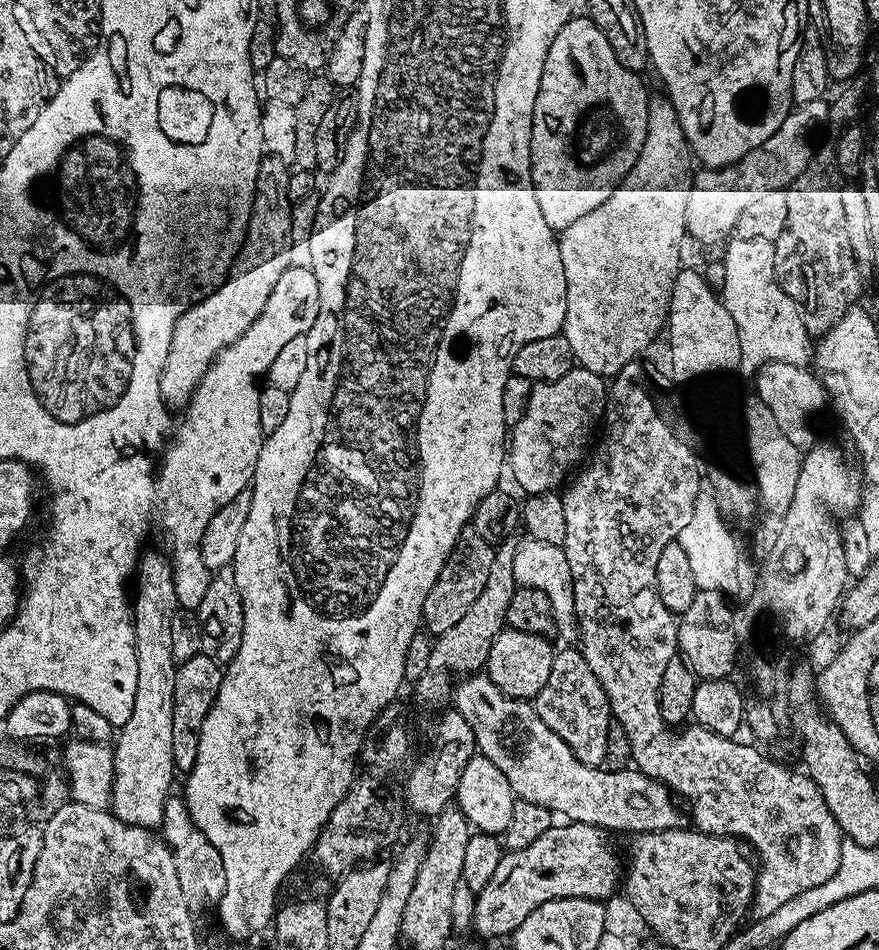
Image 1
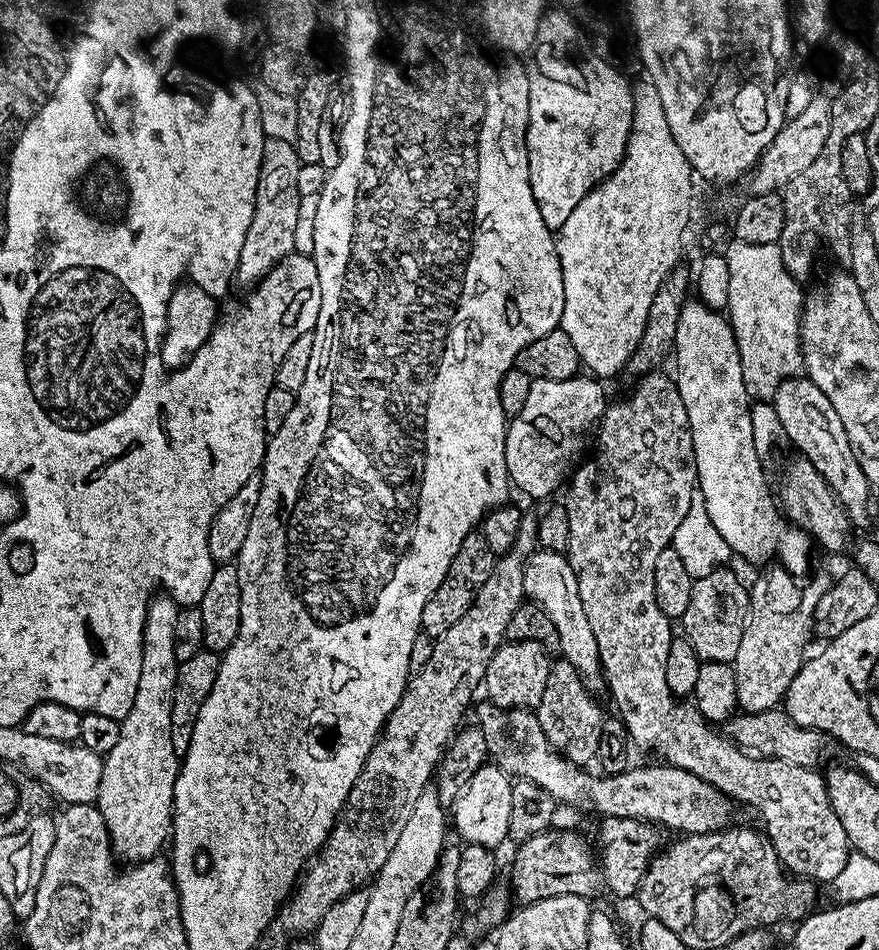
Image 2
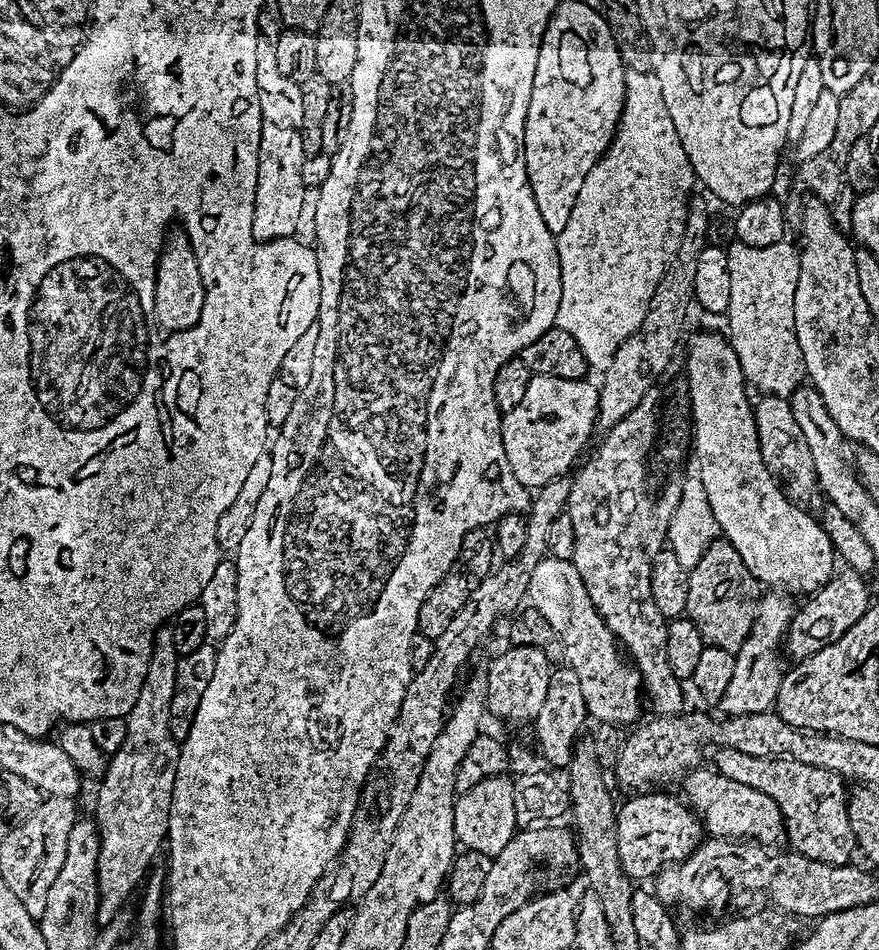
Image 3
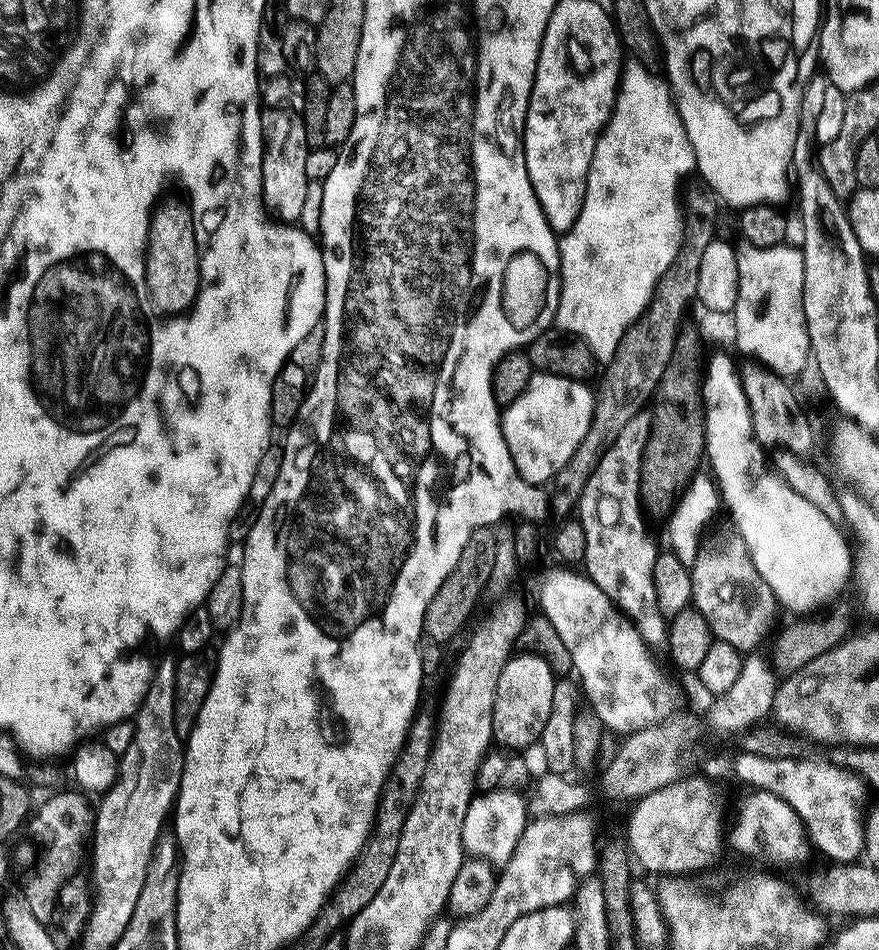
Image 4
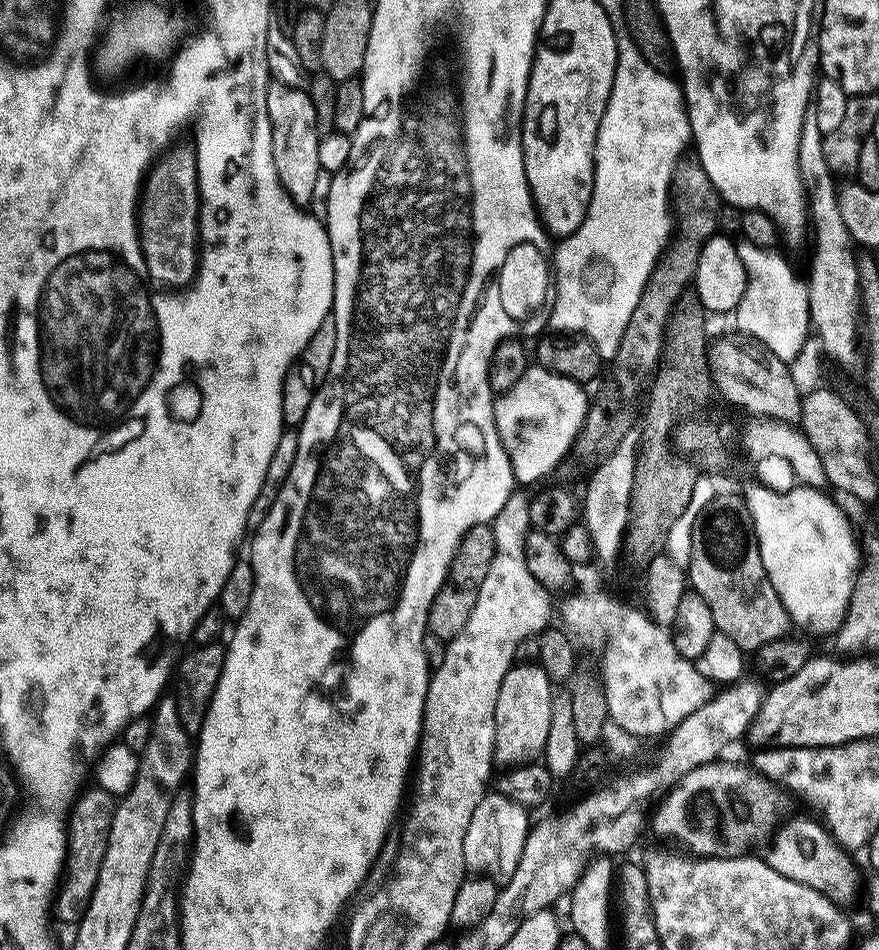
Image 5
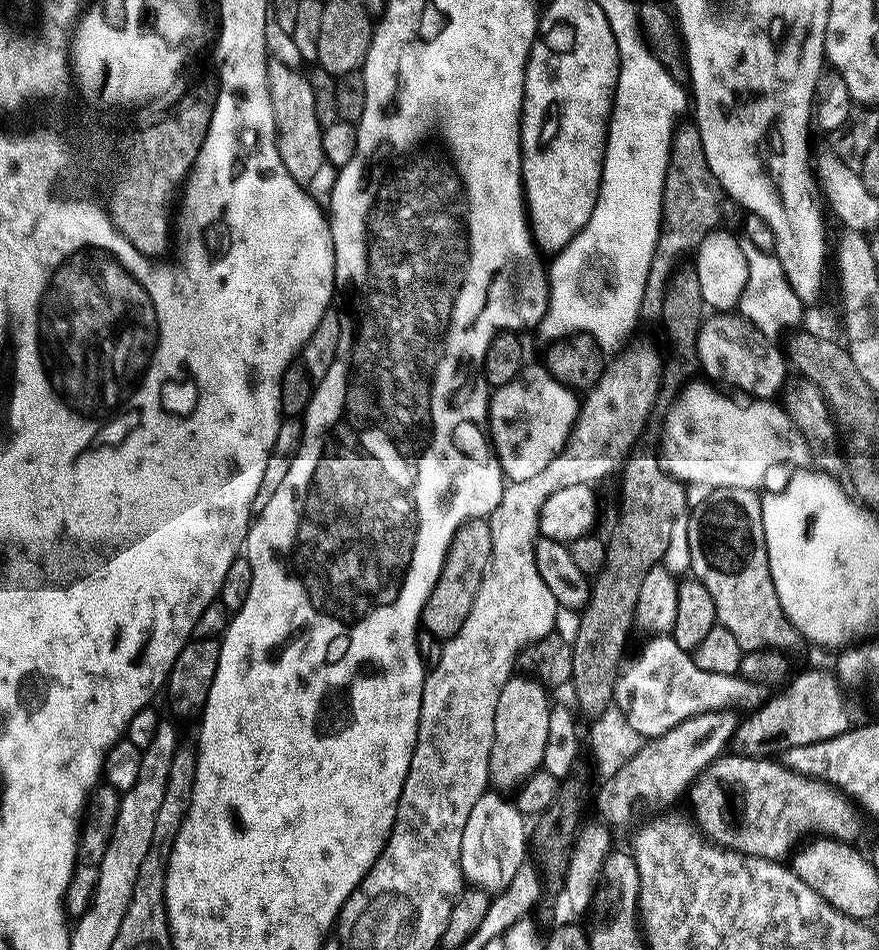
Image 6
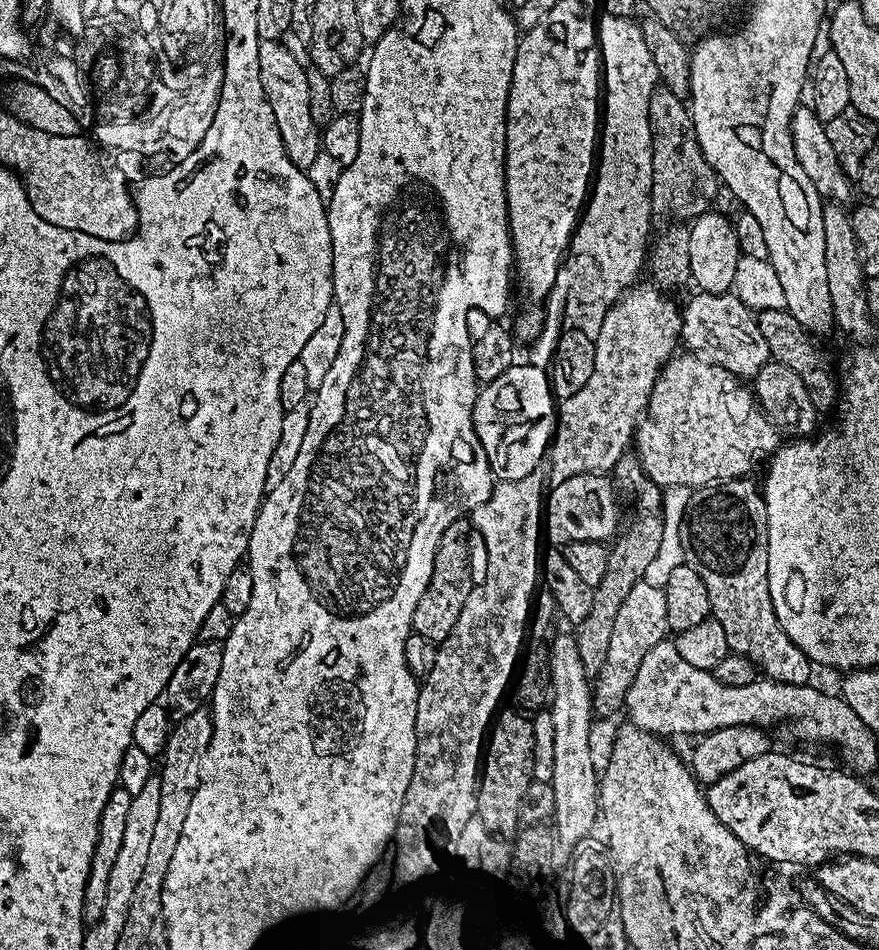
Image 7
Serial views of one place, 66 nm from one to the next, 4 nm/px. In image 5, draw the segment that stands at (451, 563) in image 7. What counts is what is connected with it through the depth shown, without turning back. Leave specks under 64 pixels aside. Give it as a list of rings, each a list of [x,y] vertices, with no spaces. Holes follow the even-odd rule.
[[[475,524],[460,539],[456,548],[456,556],[448,567],[446,583],[440,587],[434,602],[428,607],[427,631],[442,641],[453,640],[462,634],[462,626],[470,619],[470,610],[474,610],[474,602],[478,602],[478,590],[486,579],[486,570],[490,570],[490,562],[496,553],[494,534],[488,524]]]

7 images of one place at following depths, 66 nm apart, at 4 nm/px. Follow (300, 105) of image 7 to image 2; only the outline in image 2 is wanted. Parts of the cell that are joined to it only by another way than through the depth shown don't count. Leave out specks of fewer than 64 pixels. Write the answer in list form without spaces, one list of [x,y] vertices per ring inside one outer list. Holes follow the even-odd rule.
[[[265,139],[260,173],[256,179],[256,200],[252,204],[252,221],[246,230],[240,259],[236,261],[235,279],[247,286],[263,280],[265,274],[283,256],[293,255],[294,230],[297,229],[300,194],[295,182],[300,168],[296,145],[290,141]]]

